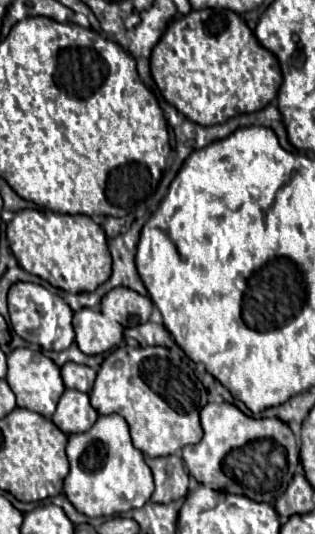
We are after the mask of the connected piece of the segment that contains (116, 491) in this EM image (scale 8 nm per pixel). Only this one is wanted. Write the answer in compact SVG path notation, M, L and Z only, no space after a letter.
M100 415L98 421L84 433L68 437L66 455L70 473L64 479L64 495L88 517L114 517L130 509L144 507L154 491L152 471L140 449L132 445L128 423L120 415Z

